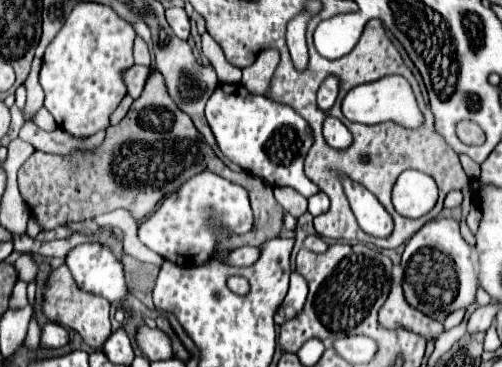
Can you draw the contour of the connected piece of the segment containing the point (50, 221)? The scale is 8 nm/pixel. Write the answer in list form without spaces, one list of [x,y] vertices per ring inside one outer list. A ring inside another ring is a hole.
[[[152,72],[142,96],[134,100],[130,112],[120,124],[106,130],[106,140],[94,154],[74,152],[72,156],[54,156],[34,152],[18,170],[18,186],[42,230],[54,230],[66,222],[84,222],[116,208],[126,208],[136,220],[140,220],[150,214],[166,194],[176,192],[186,180],[204,170],[242,184],[250,194],[250,204],[254,210],[254,228],[244,236],[220,244],[218,250],[262,246],[266,240],[282,234],[284,208],[276,202],[272,194],[274,188],[252,174],[232,172],[214,154],[214,150],[202,142],[202,136],[194,128],[190,116],[186,116],[186,112],[176,108],[174,100],[170,100],[162,74]]]

